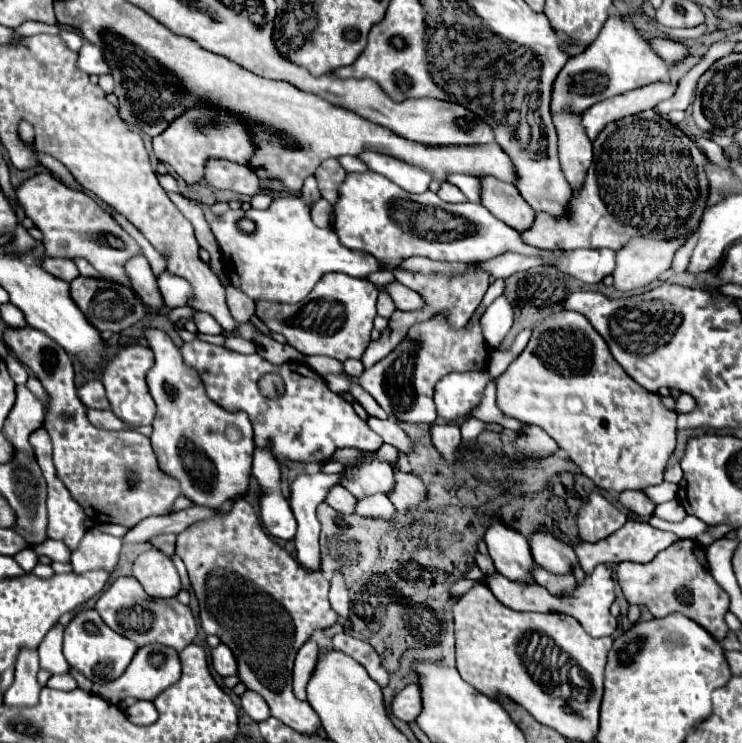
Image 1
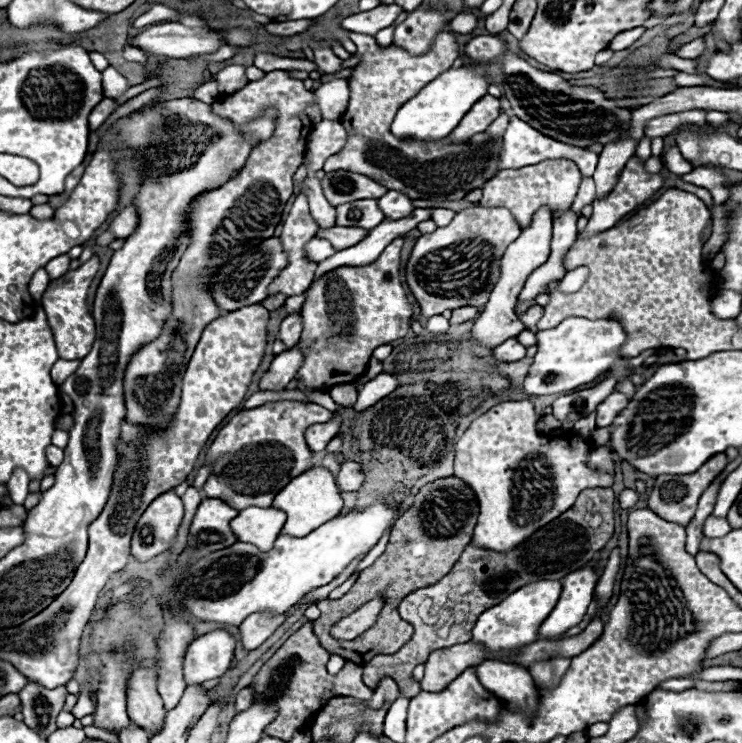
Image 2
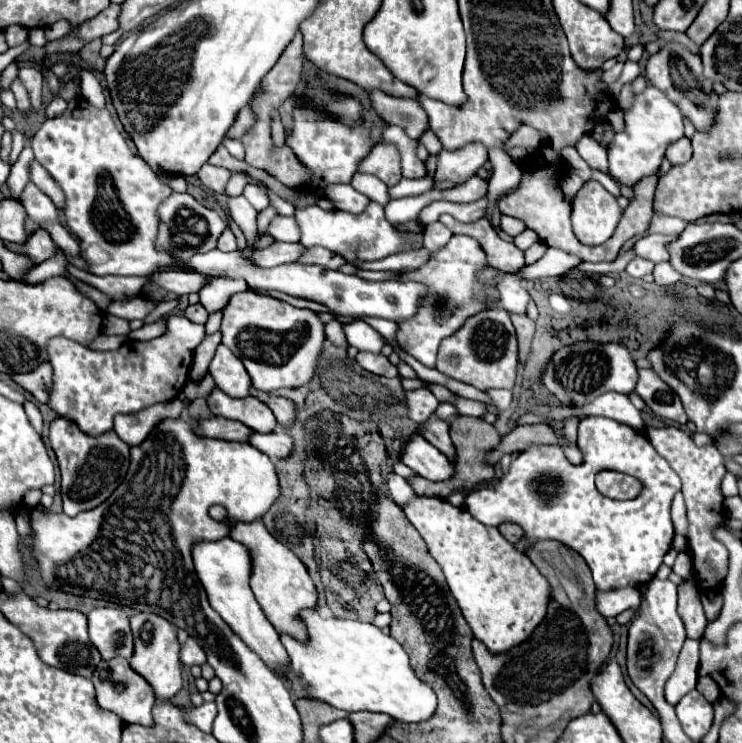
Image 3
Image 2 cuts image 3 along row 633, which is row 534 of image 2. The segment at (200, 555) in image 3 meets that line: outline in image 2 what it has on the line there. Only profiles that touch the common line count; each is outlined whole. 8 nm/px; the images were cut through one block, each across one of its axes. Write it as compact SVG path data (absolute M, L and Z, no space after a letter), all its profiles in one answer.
M248 506L236 518L230 520L230 528L236 534L238 542L254 544L262 552L274 546L282 524L286 522L286 514L276 508L258 508Z

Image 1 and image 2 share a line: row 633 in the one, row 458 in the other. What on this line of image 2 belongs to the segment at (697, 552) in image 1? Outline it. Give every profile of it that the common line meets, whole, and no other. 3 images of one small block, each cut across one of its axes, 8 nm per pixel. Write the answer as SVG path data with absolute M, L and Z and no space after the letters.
M716 454L692 474L686 474L686 476L684 474L662 474L662 476L658 476L656 482L654 482L654 488L650 492L650 498L648 498L648 508L654 510L664 520L678 522L678 524L686 526L694 518L694 508L698 504L698 498L708 488L712 478L718 476L718 472L722 468L724 468L724 454Z

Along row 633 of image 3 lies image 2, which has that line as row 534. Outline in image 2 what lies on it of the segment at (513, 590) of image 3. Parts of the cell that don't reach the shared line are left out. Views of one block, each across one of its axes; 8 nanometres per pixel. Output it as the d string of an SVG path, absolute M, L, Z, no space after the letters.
M530 400L502 402L476 418L456 442L454 478L472 488L480 514L472 534L476 548L510 552L538 528L566 512L586 488L612 486L614 478L594 472L586 464L592 440L572 432L548 436L536 432L536 414Z

